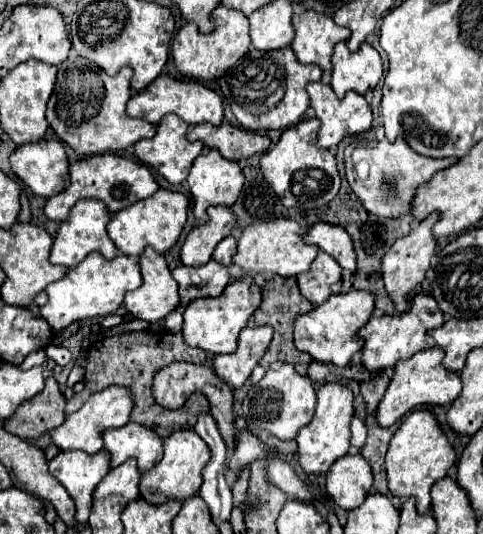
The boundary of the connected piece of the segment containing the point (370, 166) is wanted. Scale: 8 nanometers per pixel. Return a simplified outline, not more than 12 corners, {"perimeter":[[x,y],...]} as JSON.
{"perimeter":[[403,140],[345,154],[349,186],[381,218],[411,212],[417,188],[457,158]]}

